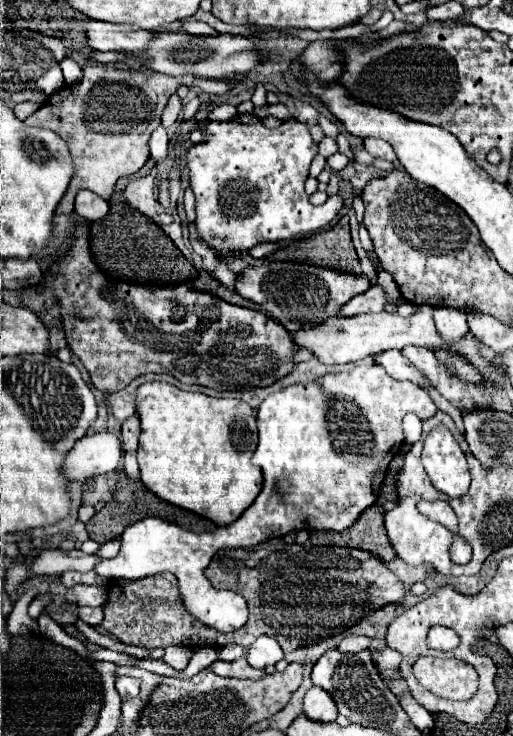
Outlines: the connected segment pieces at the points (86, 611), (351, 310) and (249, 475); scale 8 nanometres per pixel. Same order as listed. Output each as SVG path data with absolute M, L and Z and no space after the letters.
M84 606L84 608L78 608L76 612L90 626L96 626L96 624L102 622L102 608L88 608L88 606Z
M374 284L368 292L354 296L348 304L344 304L344 308L340 310L340 316L356 316L356 314L374 314L374 312L382 312L388 306L388 294L384 292L382 286Z
M156 380L138 386L134 402L142 426L138 446L142 484L162 500L204 516L218 526L236 522L262 488L262 470L250 462L258 444L254 410L244 400L212 398L202 392L186 392L172 384Z

